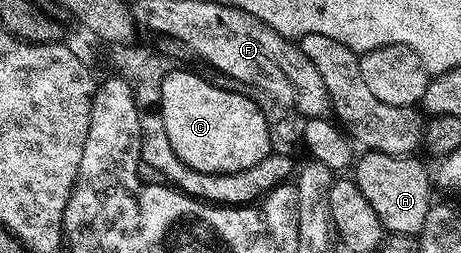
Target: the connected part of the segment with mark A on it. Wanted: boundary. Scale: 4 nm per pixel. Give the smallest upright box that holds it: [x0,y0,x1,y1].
[352,150,432,236]

